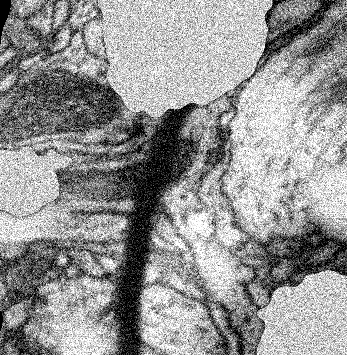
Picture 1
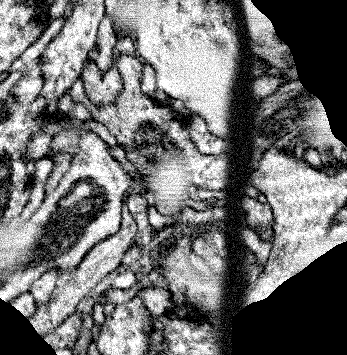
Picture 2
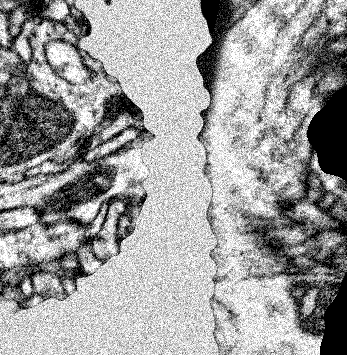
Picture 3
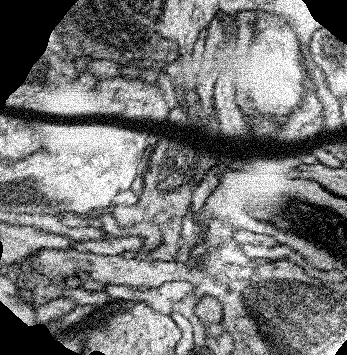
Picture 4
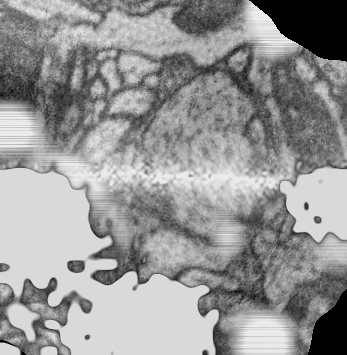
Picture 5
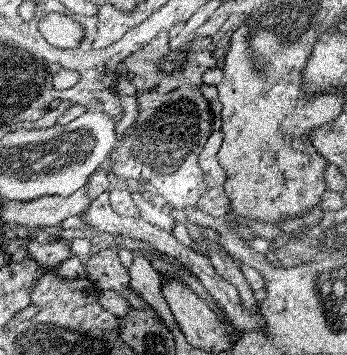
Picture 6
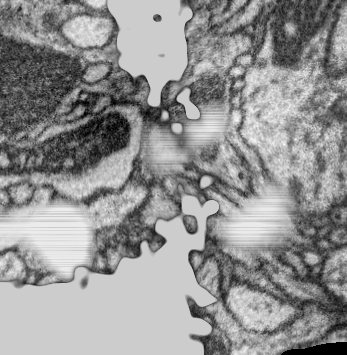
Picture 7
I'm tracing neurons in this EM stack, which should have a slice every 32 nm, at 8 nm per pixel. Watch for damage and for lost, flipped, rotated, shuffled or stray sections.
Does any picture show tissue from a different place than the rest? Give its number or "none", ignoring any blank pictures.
5

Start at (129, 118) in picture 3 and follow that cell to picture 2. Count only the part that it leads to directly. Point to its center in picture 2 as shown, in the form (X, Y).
(66, 138)

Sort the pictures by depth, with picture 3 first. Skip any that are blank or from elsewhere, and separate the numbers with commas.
3, 1, 2, 4, 6, 7

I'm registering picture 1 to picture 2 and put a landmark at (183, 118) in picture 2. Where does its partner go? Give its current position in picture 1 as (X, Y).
(218, 154)

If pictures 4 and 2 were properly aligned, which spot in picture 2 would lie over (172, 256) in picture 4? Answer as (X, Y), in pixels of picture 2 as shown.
(72, 95)

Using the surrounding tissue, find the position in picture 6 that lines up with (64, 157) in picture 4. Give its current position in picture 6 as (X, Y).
(282, 74)

